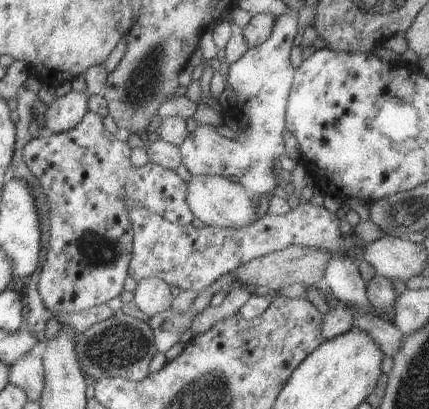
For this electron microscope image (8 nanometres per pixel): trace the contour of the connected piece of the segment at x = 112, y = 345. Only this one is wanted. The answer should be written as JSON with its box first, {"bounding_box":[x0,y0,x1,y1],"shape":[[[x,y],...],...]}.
{"bounding_box":[75,313,157,381],"shape":[[[122,313],[101,320],[84,332],[76,333],[75,343],[80,370],[95,381],[106,377],[141,381],[148,376],[149,362],[157,351],[148,324]]]}

